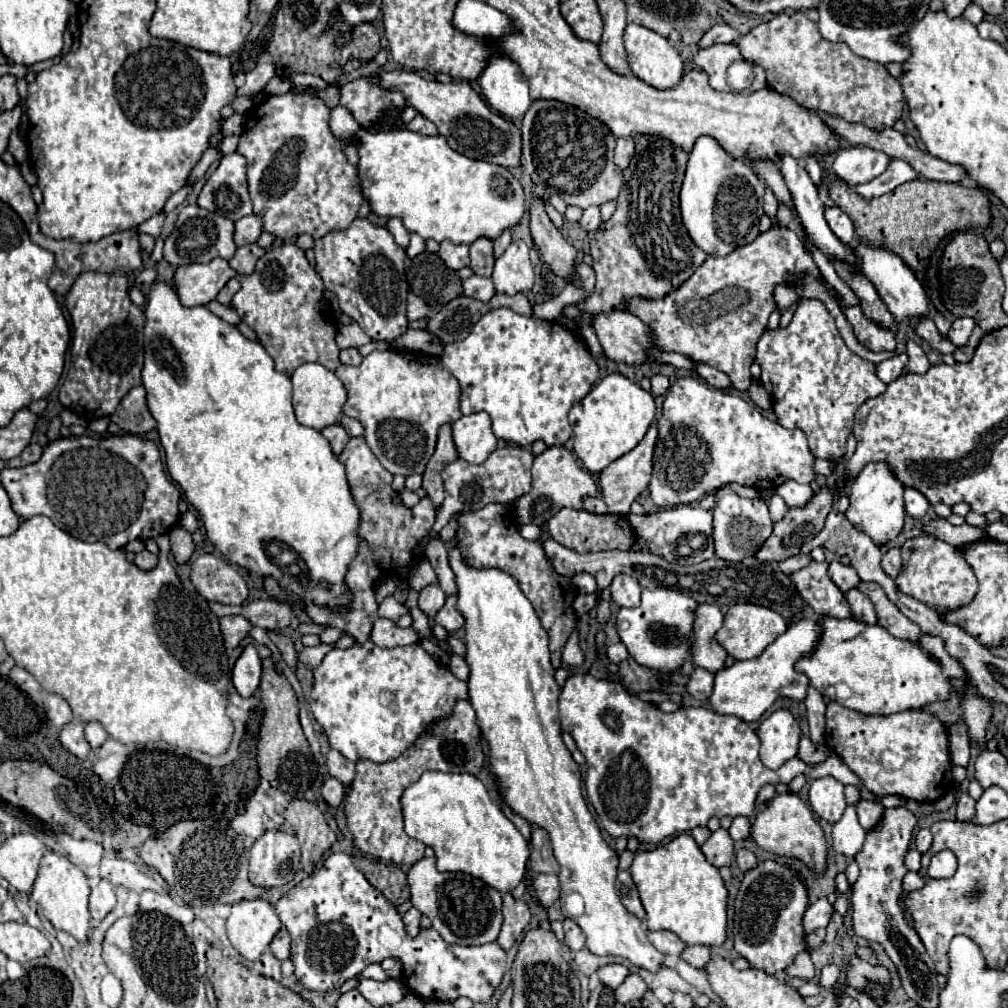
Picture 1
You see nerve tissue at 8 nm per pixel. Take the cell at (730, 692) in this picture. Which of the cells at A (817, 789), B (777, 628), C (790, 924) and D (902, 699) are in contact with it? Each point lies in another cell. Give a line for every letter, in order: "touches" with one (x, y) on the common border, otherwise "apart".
A: apart
B: touches (764, 649)
C: apart
D: touches (810, 653)

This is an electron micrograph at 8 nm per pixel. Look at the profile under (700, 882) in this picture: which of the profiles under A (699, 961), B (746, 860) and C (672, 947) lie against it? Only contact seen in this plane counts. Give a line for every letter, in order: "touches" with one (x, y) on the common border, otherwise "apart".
A: touches (699, 944)
B: apart
C: touches (672, 932)

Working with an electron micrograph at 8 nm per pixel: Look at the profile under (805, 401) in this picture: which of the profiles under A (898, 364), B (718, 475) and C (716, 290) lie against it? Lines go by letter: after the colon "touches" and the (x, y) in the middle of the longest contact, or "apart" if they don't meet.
A: touches (879, 377)
B: touches (801, 431)
C: touches (756, 345)

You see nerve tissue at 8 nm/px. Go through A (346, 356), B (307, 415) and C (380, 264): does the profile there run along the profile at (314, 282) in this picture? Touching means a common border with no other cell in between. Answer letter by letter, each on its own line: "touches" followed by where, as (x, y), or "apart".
A: touches (339, 357)
B: touches (312, 362)
C: touches (320, 277)

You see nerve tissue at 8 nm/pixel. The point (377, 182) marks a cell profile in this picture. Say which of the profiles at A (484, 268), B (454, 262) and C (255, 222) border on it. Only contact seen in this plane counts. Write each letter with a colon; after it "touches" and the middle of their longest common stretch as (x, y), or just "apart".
A: touches (481, 237)
B: touches (452, 242)
C: apart

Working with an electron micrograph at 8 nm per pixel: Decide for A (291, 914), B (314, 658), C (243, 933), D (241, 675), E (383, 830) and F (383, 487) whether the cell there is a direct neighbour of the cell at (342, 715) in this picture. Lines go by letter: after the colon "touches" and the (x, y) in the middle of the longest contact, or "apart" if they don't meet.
A: apart
B: touches (323, 658)
C: apart
D: apart
E: touches (416, 741)
F: touches (362, 642)

